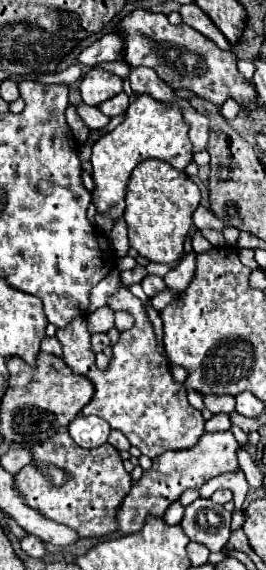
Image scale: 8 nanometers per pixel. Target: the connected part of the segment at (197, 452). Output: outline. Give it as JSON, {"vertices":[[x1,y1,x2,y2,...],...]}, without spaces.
{"vertices":[[232,431,204,433,196,447,186,451,166,451,160,459,154,459,152,469,144,471,142,479,132,487,132,491,122,501,122,507,118,511,118,525,120,525,118,531,122,535,138,533,144,527,148,515,164,517,164,511,174,501,178,501,186,489,200,489,212,477,238,471,240,469,236,457,238,449,240,443,236,441,236,437,232,437]]}

